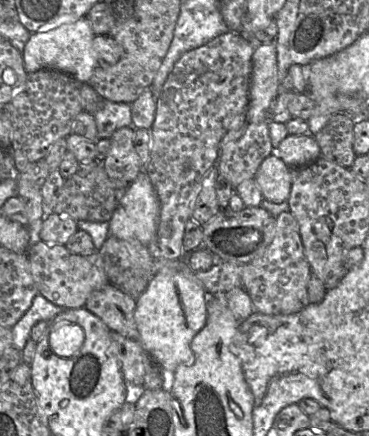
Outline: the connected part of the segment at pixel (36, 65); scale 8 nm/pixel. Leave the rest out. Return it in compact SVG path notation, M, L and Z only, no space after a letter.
M86 17L43 29L31 34L23 50L26 72L34 73L42 69L51 69L68 74L81 83L88 83L97 67L97 55L92 45L95 35Z

